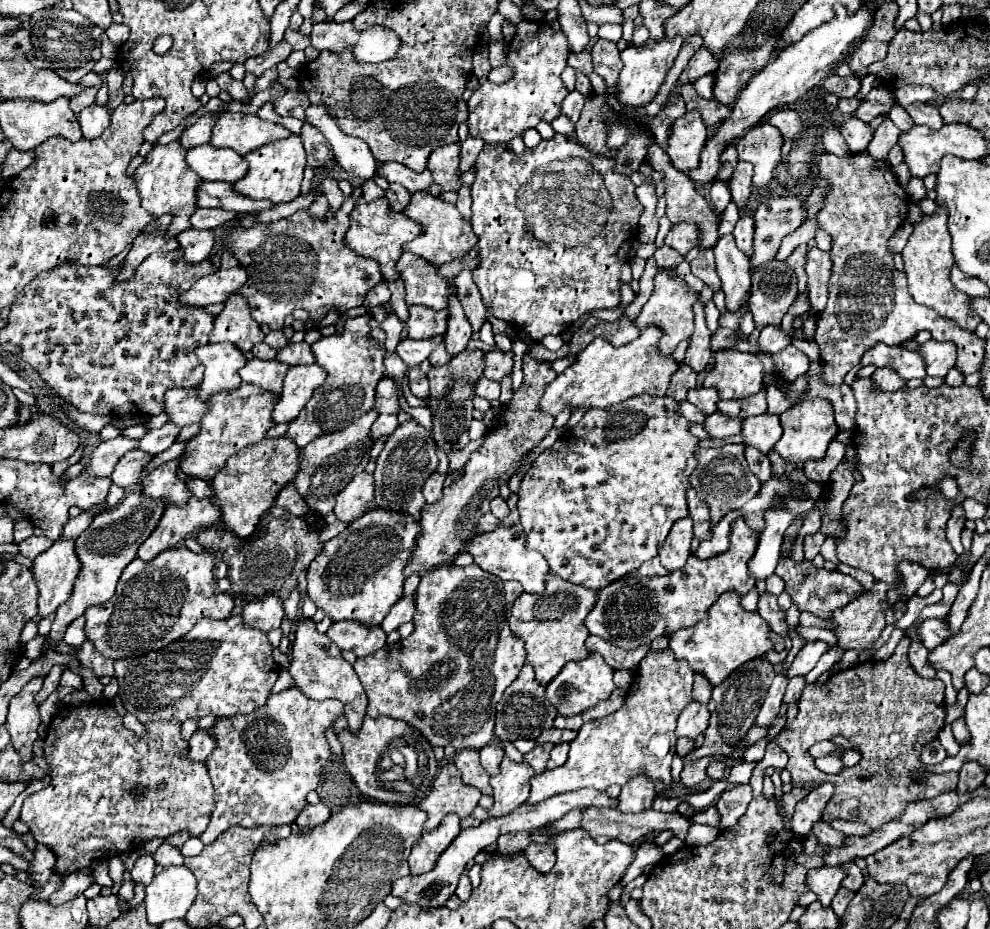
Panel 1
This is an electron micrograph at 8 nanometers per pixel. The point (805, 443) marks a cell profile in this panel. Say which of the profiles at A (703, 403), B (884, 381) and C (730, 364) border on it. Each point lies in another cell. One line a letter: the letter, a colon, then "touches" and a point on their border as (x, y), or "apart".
A: apart
B: apart
C: apart

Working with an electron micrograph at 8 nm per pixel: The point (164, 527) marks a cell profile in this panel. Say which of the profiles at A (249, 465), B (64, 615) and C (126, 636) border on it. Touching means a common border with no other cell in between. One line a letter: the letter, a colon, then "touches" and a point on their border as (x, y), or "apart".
A: touches (217, 509)
B: touches (152, 531)
C: touches (158, 553)

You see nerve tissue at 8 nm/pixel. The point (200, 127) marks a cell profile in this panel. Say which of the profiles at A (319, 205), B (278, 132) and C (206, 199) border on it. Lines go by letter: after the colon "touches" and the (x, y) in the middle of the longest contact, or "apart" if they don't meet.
A: apart
B: touches (212, 127)
C: apart

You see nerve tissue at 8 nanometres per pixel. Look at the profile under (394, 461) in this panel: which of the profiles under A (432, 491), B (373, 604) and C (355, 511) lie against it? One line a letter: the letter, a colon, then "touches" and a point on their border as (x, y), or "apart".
A: touches (423, 486)
B: touches (398, 512)
C: touches (374, 488)

